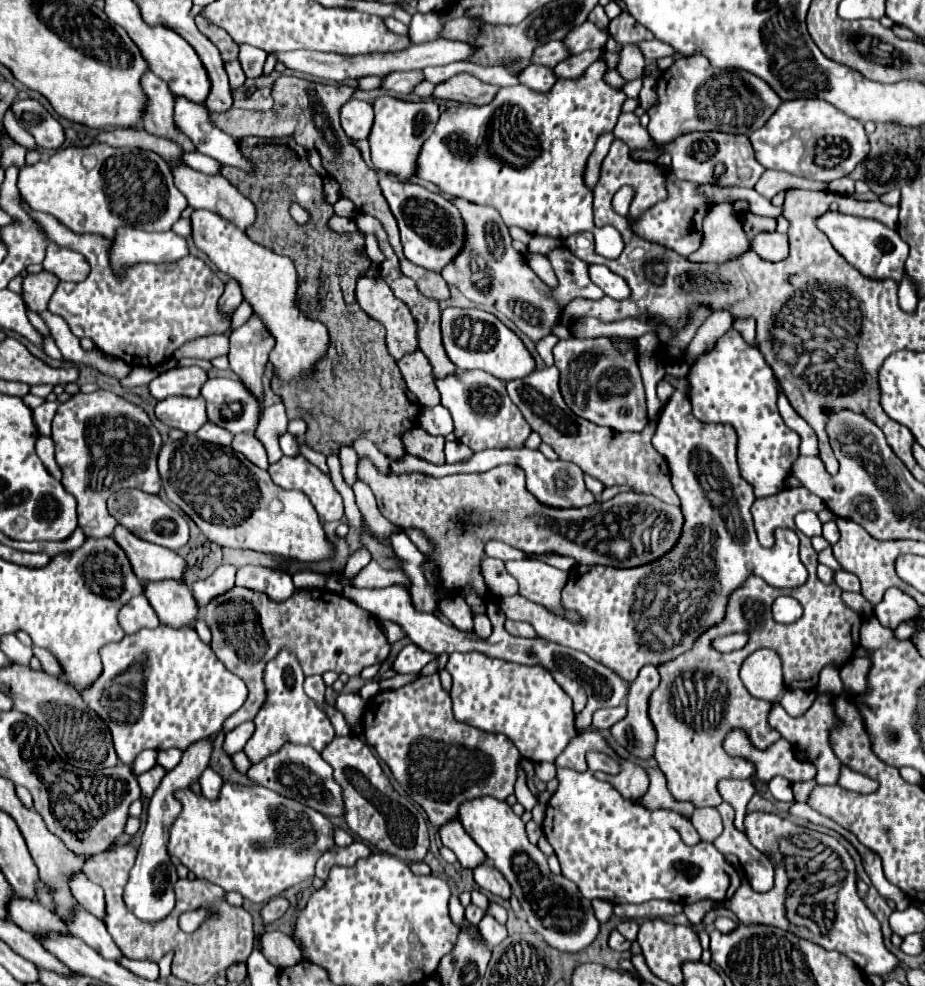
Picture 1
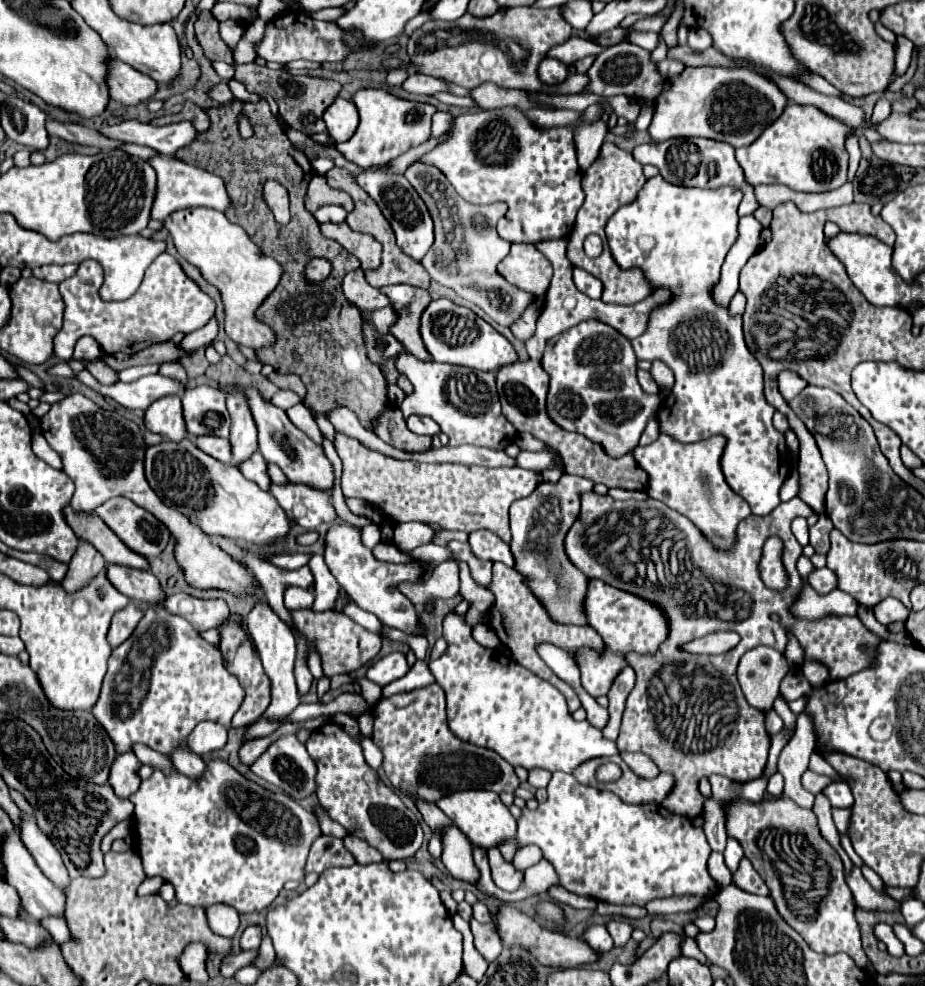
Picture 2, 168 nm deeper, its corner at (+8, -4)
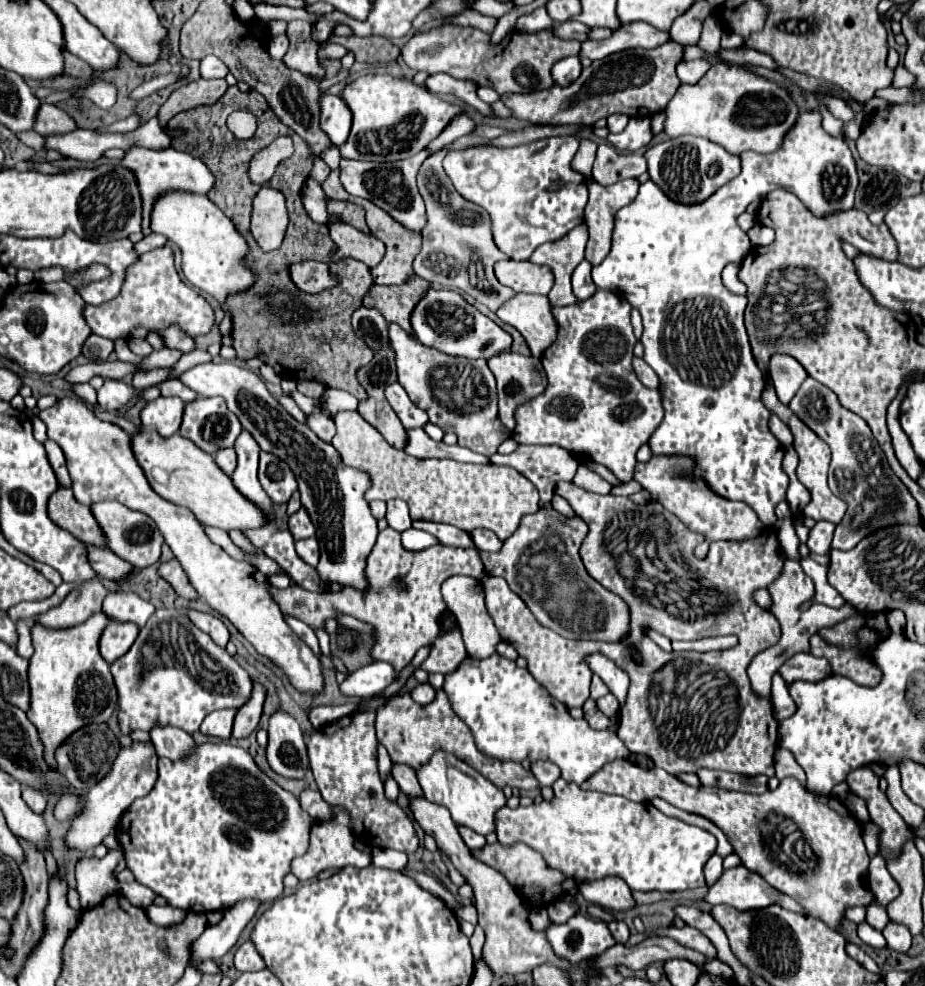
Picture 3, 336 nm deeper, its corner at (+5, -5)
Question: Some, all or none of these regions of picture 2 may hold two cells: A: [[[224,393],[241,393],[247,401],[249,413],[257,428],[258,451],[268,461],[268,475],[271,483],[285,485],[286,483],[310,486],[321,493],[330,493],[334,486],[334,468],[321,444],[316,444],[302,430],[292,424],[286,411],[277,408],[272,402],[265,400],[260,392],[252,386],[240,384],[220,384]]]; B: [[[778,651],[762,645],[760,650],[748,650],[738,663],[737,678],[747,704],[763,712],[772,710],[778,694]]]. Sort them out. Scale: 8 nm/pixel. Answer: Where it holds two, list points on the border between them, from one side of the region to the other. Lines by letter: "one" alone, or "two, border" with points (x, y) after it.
A: two, border (269, 462), (273, 463), (287, 477), (289, 482)
B: one

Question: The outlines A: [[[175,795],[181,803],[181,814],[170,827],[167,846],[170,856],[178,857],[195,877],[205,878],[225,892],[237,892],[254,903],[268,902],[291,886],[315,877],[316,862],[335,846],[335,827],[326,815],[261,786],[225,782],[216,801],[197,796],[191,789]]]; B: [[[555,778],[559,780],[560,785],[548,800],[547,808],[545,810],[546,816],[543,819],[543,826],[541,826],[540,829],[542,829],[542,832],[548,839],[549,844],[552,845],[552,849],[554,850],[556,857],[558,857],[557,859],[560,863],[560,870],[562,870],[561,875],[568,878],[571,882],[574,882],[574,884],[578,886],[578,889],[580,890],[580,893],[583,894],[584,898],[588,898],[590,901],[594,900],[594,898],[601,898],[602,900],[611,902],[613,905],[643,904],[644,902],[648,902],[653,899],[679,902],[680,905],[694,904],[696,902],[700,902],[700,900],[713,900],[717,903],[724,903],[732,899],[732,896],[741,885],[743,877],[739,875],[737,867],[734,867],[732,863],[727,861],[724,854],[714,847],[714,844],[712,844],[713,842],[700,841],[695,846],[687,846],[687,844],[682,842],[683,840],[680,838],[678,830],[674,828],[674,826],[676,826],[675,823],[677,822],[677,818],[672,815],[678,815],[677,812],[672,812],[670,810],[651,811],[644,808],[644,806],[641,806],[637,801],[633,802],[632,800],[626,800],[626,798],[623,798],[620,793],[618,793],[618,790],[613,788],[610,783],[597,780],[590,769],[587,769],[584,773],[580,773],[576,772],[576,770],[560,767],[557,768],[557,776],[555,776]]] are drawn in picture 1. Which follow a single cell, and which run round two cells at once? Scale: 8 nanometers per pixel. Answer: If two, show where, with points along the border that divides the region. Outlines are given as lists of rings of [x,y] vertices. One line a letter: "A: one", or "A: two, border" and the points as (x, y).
A: one
B: one

